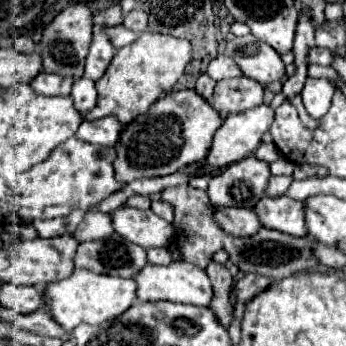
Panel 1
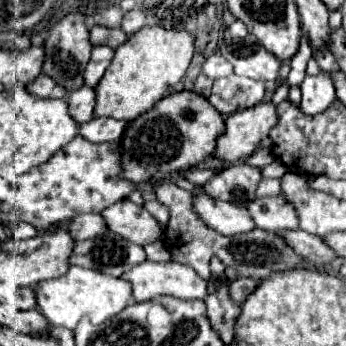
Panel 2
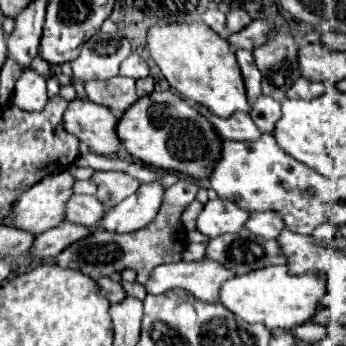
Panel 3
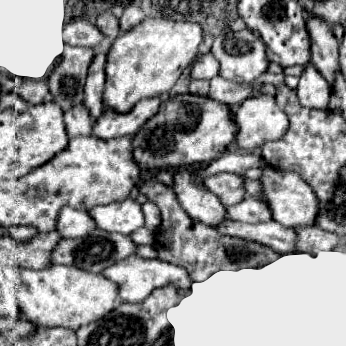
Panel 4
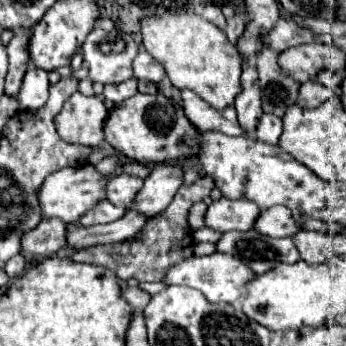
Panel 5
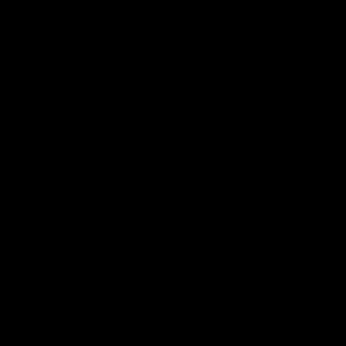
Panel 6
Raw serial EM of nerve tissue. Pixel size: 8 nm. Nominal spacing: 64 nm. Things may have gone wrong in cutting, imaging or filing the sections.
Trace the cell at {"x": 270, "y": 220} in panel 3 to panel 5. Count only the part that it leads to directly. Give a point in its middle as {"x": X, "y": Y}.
{"x": 276, "y": 222}

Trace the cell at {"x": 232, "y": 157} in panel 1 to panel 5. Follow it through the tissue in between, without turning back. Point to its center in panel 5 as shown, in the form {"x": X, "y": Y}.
{"x": 80, "y": 122}

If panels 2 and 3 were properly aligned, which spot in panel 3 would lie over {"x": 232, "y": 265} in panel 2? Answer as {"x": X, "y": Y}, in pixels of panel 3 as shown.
{"x": 113, "y": 265}

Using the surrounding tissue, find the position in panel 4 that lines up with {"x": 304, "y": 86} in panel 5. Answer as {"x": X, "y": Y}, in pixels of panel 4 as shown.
{"x": 41, "y": 86}

